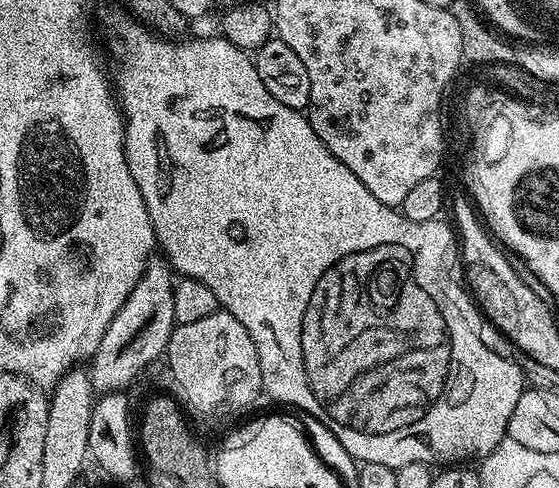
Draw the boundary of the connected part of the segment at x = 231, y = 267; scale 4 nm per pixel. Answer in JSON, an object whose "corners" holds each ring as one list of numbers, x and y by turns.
{"corners":[[129,17,111,20,105,27,105,35,109,38,109,51,113,54,114,61,117,62,117,72,112,72,111,79,115,84,115,94,119,100,121,114,125,116,125,160,131,169,131,177,135,177,135,185,139,185,139,193,143,193,143,201,147,205,147,213,153,226,153,238,156,246,178,276,203,281,203,285,207,285,210,287,211,293,215,293,220,310,231,313,235,317,235,321,239,321,239,325,243,325,243,329,247,329,247,333,251,333,251,341,255,341,255,353,259,353,259,369,263,373,264,394,270,395,277,403,298,407,298,412,317,418,339,439,340,444,347,449,347,453,361,463,387,465,394,469,399,465,408,465,415,461,423,461,430,465,461,465,469,461,465,459,477,461,490,455,495,449,495,445,499,445,502,439,506,438,511,421,511,412,515,409,515,404,519,402,521,392,526,390,527,380,517,362,512,358,504,359,499,352,492,351,469,328,469,323,465,320,466,312,464,310,453,311,453,307,449,307,449,299,445,299,445,295,441,295,439,281,444,272,441,270,445,267,445,254,452,247,454,250,455,247,454,228,448,223,449,228,444,223,444,218,441,217,422,223,411,221,407,216,402,215,400,210,383,205,383,201,377,200,368,191,367,185,363,185,363,181,359,181,359,177,355,177,355,173,351,173,351,169,347,169,347,165,343,165,343,161,339,161,339,157,335,157,335,153,331,153,331,149,327,149,327,145,323,145,323,141,319,141,315,129,302,112,291,109,287,105,283,105,283,101,275,101,275,97,271,97,267,85,263,85,263,80,259,77,259,69,254,56,250,52,231,45,231,41,220,37,214,37,214,39,189,39,190,37,185,37,180,41,174,41,172,38,162,37,150,31,149,28]]}

